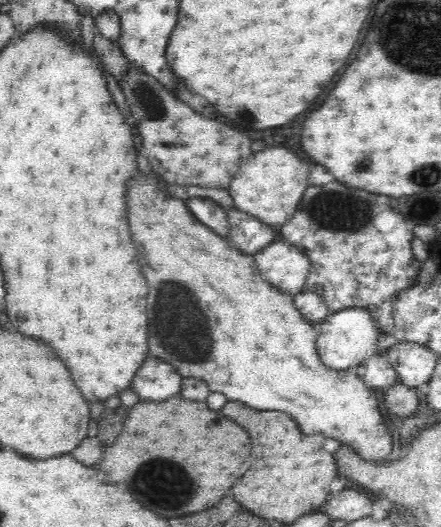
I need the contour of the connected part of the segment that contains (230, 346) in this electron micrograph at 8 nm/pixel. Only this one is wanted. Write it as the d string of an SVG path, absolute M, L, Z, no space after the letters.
M136 169L134 175L130 175L124 183L124 205L126 205L126 213L128 213L128 225L130 225L130 233L132 233L132 241L138 253L138 261L140 261L140 271L146 277L146 285L148 285L148 321L158 321L156 327L152 325L150 331L150 351L152 355L163 358L164 361L171 362L178 368L178 372L183 378L196 378L205 381L210 385L210 391L218 391L224 393L230 401L240 401L240 403L248 403L254 409L260 411L284 411L290 414L297 422L300 428L306 433L314 433L314 431L322 431L326 435L334 435L338 437L338 441L345 443L345 448L354 446L362 457L368 460L380 460L390 454L392 448L392 438L388 428L382 424L376 395L362 381L359 368L346 369L343 372L333 372L326 369L320 363L317 356L316 338L317 330L310 325L300 315L298 308L294 305L293 296L286 295L280 290L271 286L264 278L259 275L259 271L255 259L240 254L240 251L234 249L226 240L214 230L210 229L206 224L202 223L188 208L185 199L180 199L176 195L170 193L170 187L164 179L164 176L158 172L146 173L142 169Z

